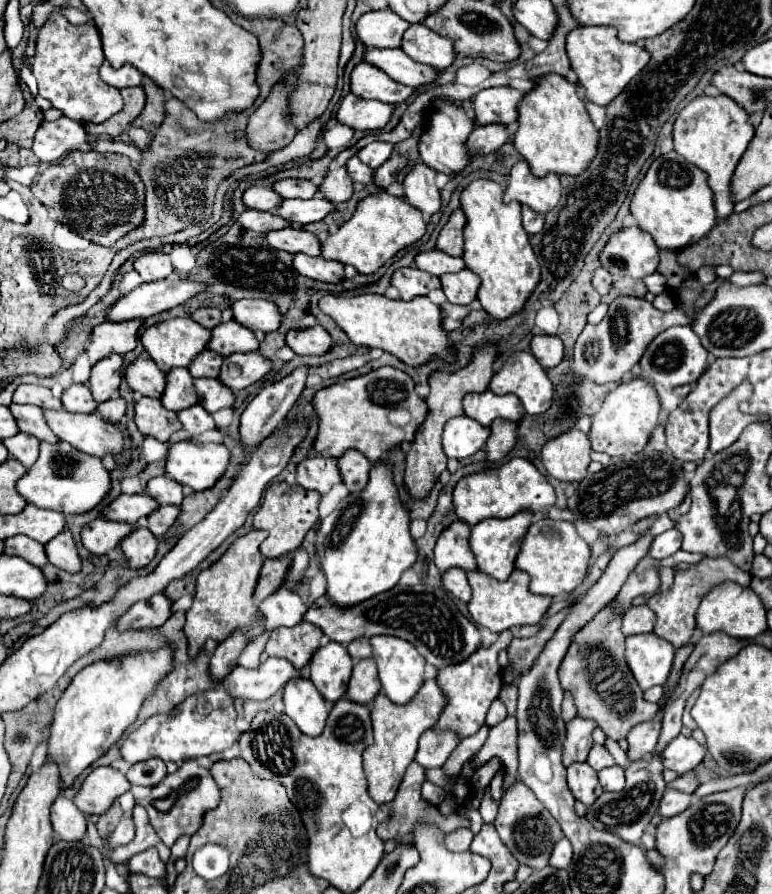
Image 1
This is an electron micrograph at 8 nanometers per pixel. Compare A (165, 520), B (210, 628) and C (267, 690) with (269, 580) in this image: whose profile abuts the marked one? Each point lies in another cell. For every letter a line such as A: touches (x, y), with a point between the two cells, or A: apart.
A: apart
B: touches (255, 584)
C: apart

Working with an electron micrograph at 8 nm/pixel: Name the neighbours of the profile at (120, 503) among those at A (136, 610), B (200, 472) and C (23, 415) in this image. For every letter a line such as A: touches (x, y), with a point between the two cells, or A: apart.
A: apart
B: apart
C: apart

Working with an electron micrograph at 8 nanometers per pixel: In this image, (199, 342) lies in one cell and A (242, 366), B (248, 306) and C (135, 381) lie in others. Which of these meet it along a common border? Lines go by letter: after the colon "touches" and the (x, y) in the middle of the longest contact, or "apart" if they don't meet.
A: apart
B: apart
C: touches (157, 365)

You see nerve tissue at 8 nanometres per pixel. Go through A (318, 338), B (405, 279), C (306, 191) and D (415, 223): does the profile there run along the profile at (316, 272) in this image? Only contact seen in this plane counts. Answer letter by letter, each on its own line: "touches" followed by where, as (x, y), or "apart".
A: apart
B: apart
C: apart
D: touches (331, 259)

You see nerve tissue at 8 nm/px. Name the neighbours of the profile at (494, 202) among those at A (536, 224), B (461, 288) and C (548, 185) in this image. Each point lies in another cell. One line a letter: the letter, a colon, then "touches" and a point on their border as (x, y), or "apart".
A: touches (521, 222)
B: touches (479, 280)
C: touches (507, 202)

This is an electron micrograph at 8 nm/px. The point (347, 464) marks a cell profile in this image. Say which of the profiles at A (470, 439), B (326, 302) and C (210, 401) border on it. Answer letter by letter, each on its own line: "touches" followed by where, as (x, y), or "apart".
A: apart
B: apart
C: apart

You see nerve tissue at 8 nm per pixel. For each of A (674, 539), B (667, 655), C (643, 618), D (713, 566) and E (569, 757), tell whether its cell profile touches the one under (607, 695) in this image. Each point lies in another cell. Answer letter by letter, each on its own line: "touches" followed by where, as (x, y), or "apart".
A: touches (664, 558)
B: touches (630, 668)
C: touches (621, 622)
D: touches (695, 562)
E: touches (587, 718)

